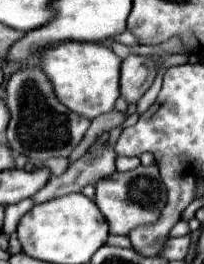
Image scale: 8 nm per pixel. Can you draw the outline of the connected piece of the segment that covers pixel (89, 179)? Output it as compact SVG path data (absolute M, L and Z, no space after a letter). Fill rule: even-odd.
M107 145L91 147L81 159L71 163L69 169L63 175L53 177L47 183L47 187L43 187L31 199L35 203L45 203L45 201L55 199L55 197L63 197L63 195L69 195L69 193L79 193L85 185L97 183L97 181L113 175L115 157L117 157L115 151Z

